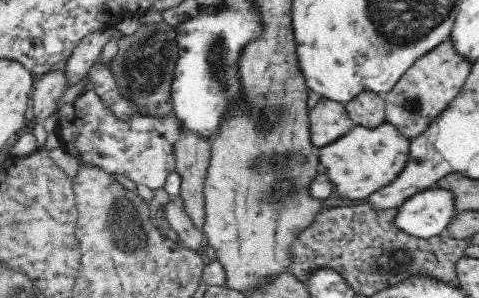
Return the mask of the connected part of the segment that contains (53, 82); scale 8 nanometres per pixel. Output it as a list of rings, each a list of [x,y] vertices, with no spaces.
[[[62,70],[47,72],[41,75],[41,79],[35,80],[33,97],[31,97],[31,103],[33,103],[31,113],[35,122],[41,122],[54,113],[65,89],[67,87],[64,87]]]

